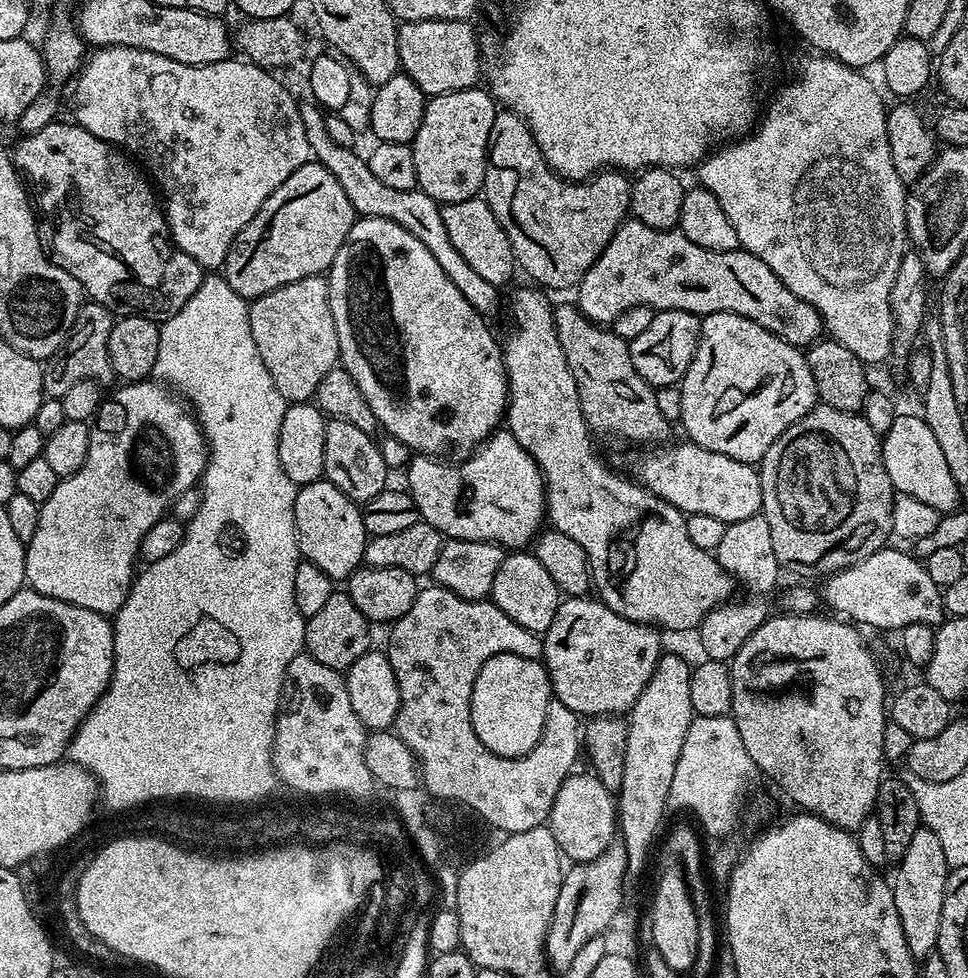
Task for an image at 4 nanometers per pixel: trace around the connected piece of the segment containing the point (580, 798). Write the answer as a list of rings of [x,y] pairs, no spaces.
[[[573,771],[552,802],[546,826],[554,834],[561,853],[569,856],[569,861],[581,864],[602,854],[618,836],[618,800],[617,797],[591,771]]]

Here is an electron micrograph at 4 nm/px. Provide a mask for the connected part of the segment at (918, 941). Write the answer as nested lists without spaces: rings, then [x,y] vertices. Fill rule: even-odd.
[[[921,826],[897,868],[896,878],[892,880],[892,893],[898,906],[898,922],[902,922],[902,934],[906,934],[906,946],[910,948],[913,960],[923,962],[937,951],[945,882],[950,871],[940,839],[931,829]]]

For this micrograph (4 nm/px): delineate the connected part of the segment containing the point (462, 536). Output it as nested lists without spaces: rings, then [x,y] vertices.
[[[497,430],[472,453],[467,460],[441,462],[439,459],[416,454],[407,464],[408,485],[406,491],[420,511],[423,523],[434,526],[440,535],[449,540],[481,540],[498,544],[505,550],[520,550],[523,544],[535,541],[546,520],[546,489],[544,475],[536,460],[507,430]]]

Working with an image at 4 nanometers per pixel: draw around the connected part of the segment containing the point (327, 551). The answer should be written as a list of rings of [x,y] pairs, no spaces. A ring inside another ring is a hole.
[[[326,479],[315,480],[297,491],[294,502],[296,541],[303,559],[314,562],[333,582],[347,581],[364,564],[364,551],[369,542],[368,531],[362,522],[362,508],[338,486]]]

